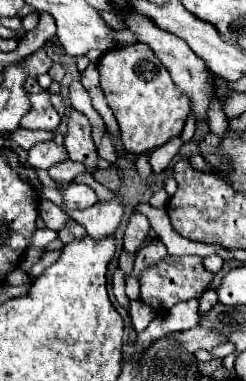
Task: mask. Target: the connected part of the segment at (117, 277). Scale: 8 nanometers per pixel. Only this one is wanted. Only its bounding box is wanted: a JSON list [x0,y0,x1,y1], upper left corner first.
[113,269,129,311]

